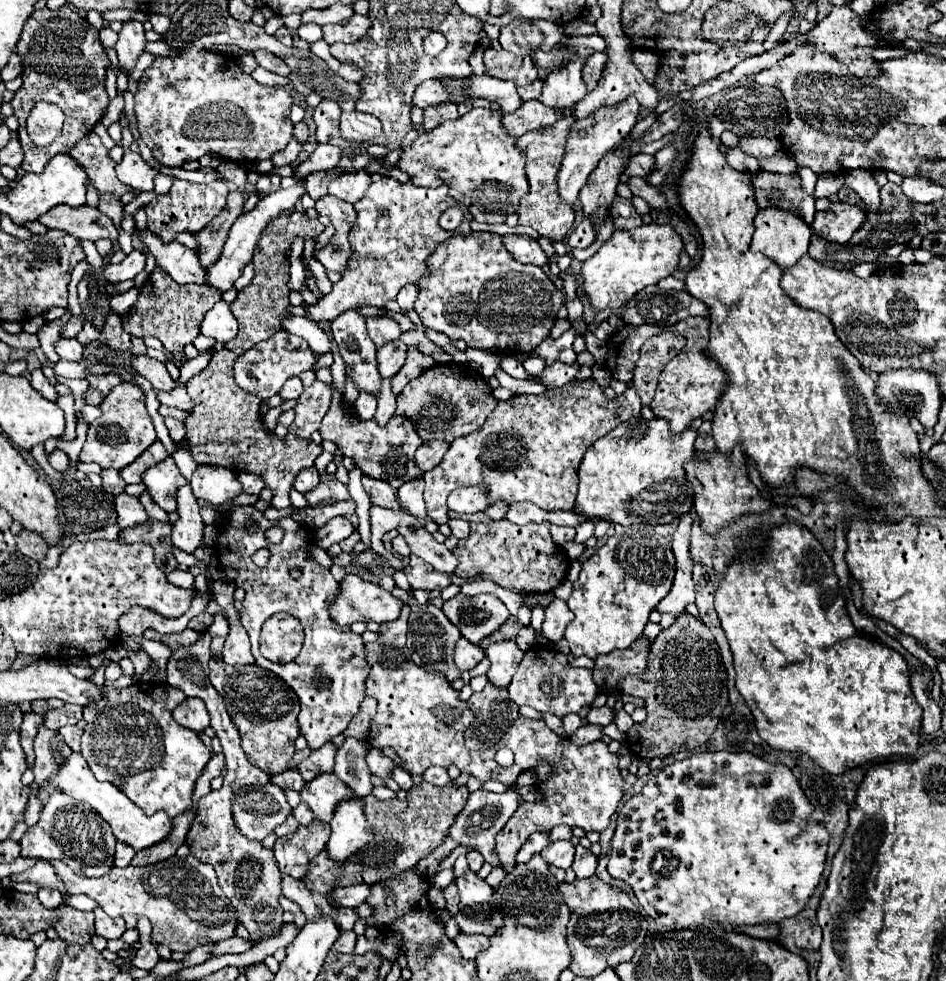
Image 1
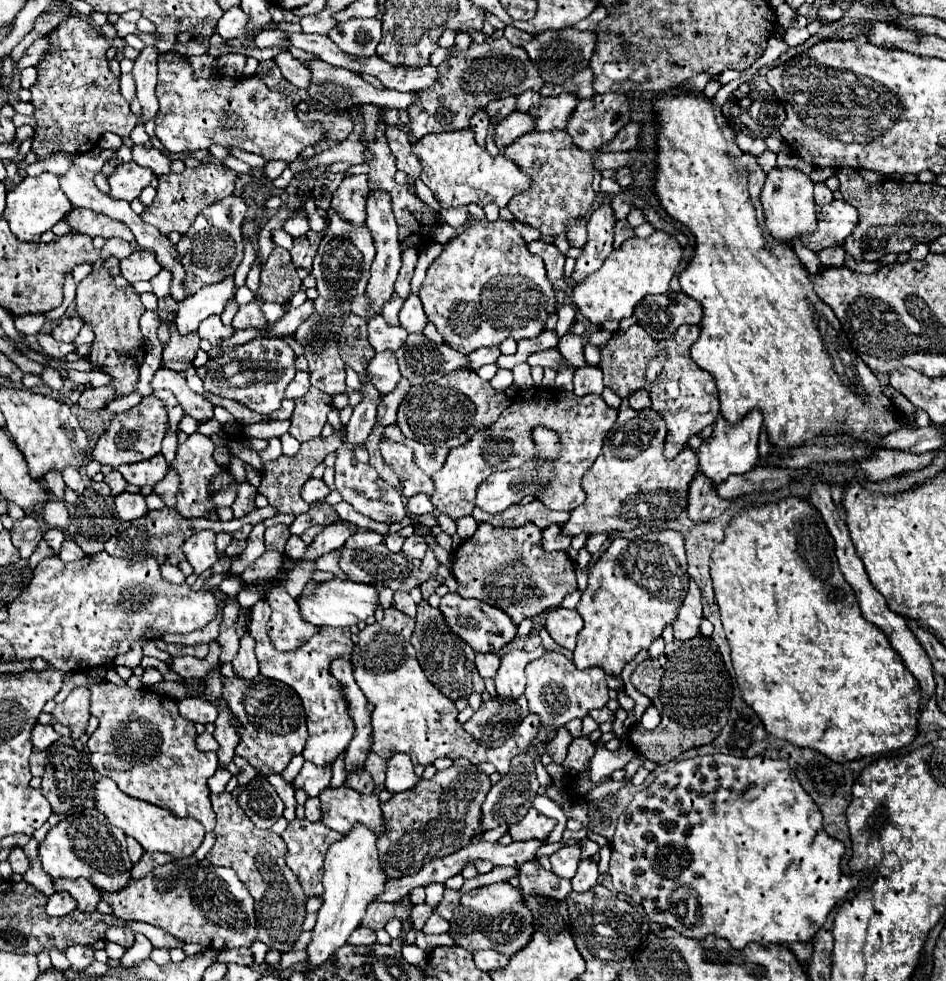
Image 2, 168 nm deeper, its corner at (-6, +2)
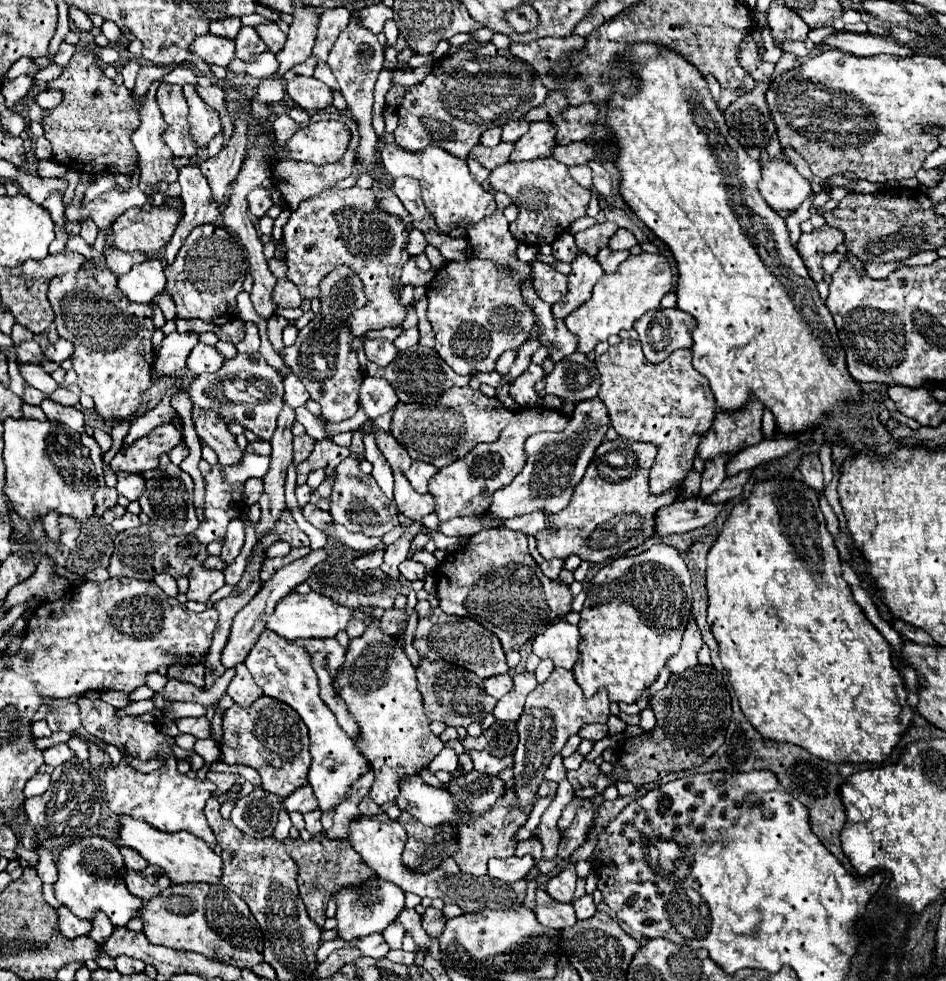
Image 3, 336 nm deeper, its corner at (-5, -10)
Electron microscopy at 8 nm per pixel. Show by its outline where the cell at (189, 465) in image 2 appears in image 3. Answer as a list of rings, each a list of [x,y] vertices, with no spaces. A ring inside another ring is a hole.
[[[244,452],[242,460],[232,466],[222,466],[222,464],[210,466],[206,460],[200,460],[200,472],[204,476],[206,494],[204,494],[204,520],[200,520],[200,526],[194,530],[194,538],[198,542],[210,544],[212,540],[224,538],[230,520],[240,516],[244,482],[250,476],[264,476],[268,472],[268,464],[270,464],[270,456],[258,456],[258,454],[250,454],[250,452]]]

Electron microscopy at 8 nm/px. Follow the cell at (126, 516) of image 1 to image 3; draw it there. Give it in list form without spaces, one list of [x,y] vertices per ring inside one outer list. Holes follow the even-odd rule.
[[[126,512],[124,516],[120,516],[120,518],[116,518],[116,520],[112,522],[112,528],[114,528],[116,532],[128,530],[128,528],[138,528],[138,526],[140,526],[140,518],[138,518],[136,514],[130,514],[130,512]]]

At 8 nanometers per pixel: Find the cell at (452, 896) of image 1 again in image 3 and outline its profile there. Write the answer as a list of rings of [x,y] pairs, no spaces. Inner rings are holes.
[[[434,906],[426,908],[426,912],[422,916],[422,926],[424,926],[426,934],[440,938],[442,930],[444,930],[444,924],[446,924],[446,918],[444,918],[444,914],[438,908],[434,908]]]

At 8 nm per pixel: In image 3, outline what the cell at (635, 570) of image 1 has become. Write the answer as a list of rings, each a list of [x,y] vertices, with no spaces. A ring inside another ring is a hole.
[[[654,544],[650,550],[638,556],[624,556],[604,566],[588,584],[586,602],[580,612],[580,658],[572,674],[586,696],[592,696],[598,688],[606,688],[612,702],[632,704],[640,692],[650,686],[666,660],[678,652],[682,632],[692,616],[692,590],[690,572],[680,552],[668,544]]]

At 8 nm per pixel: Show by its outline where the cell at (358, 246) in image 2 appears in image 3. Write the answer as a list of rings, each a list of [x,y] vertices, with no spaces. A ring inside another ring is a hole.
[[[336,266],[320,282],[320,312],[314,320],[298,332],[292,346],[280,352],[282,360],[292,368],[292,372],[302,380],[310,398],[322,406],[322,414],[328,422],[340,422],[356,414],[360,384],[364,372],[360,370],[356,352],[352,350],[354,336],[350,334],[348,318],[366,306],[366,294],[360,276],[348,266]]]

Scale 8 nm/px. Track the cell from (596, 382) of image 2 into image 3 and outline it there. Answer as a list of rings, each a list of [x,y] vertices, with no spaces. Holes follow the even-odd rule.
[[[588,398],[580,400],[570,416],[570,424],[562,432],[538,432],[526,440],[526,466],[524,470],[512,480],[512,484],[496,490],[492,494],[492,504],[488,514],[492,518],[518,518],[530,514],[534,510],[546,510],[550,514],[560,512],[568,506],[574,488],[580,484],[594,450],[602,444],[606,430],[610,426],[610,418],[602,400]]]

